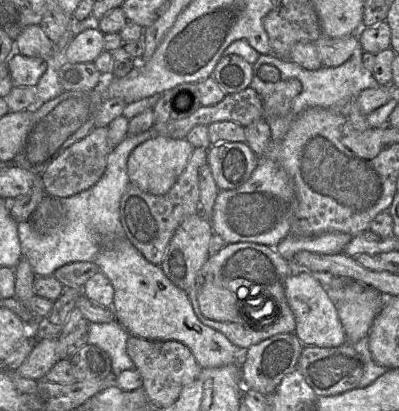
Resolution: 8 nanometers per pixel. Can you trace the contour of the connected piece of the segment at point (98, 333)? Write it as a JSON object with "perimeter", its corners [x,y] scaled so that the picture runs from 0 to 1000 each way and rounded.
{"perimeter":[[[291,779],[273,786],[226,786],[221,837],[241,839],[268,856],[278,871],[278,905],[301,910],[306,903],[338,898],[318,859],[323,818]]]}

